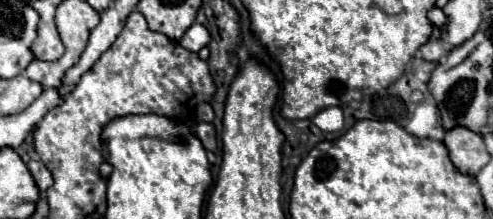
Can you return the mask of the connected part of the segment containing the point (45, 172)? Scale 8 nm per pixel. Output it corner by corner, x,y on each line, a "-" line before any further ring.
31,159
31,161
27,163
27,167
29,167
29,171
31,171
31,175
33,175
33,179
37,181
37,185
39,185
39,189
41,189
41,191
45,191
47,187
51,187
51,185
53,185
53,177
51,177
49,169
47,169
41,161

